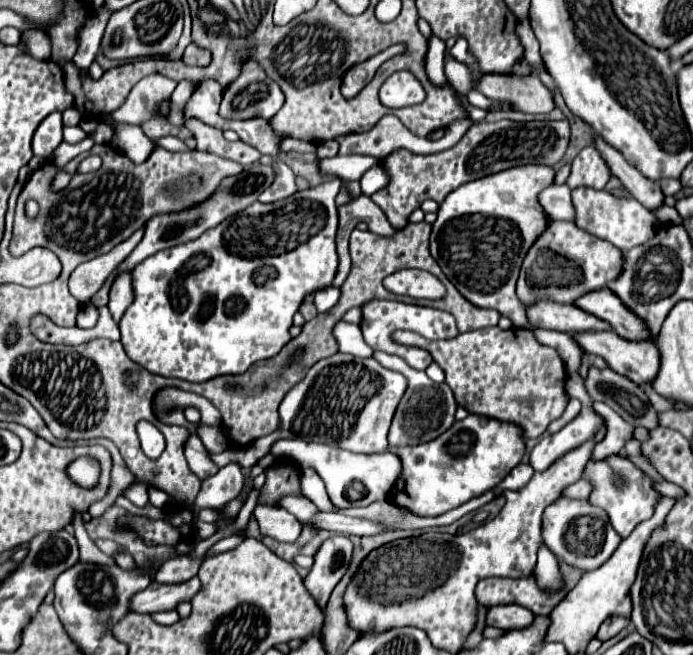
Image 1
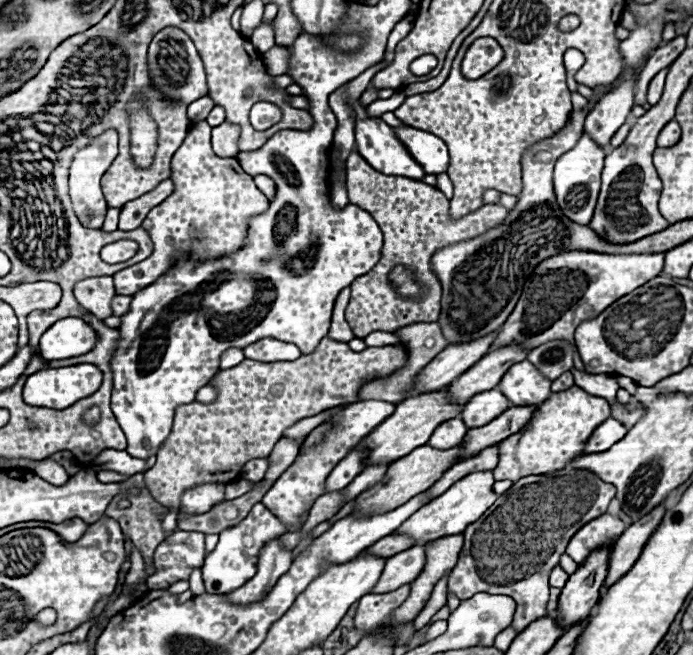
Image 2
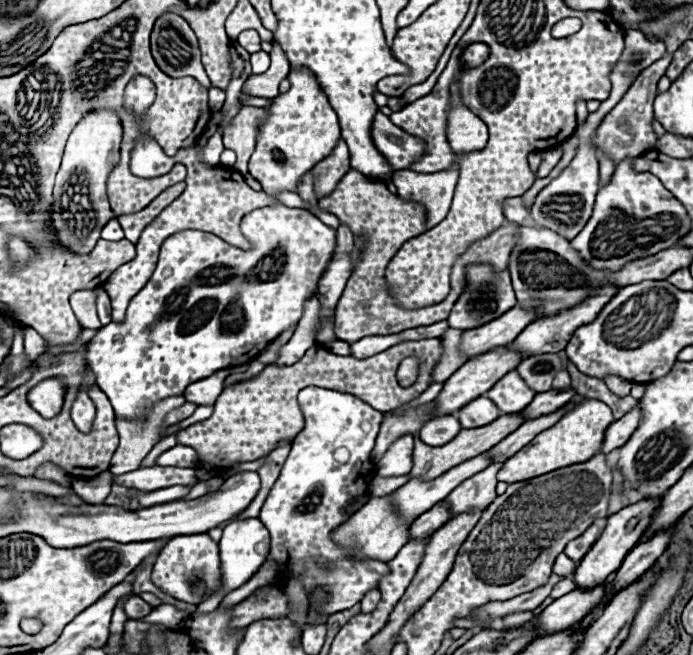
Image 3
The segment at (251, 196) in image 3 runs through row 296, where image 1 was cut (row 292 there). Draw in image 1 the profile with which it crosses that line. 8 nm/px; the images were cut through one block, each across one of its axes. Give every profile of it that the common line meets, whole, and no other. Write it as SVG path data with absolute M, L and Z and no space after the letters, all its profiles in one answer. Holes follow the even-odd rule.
M122 274L122 278L118 278L118 282L112 286L110 290L110 314L116 322L120 322L122 314L126 312L126 308L132 302L132 288L130 288L130 274Z

